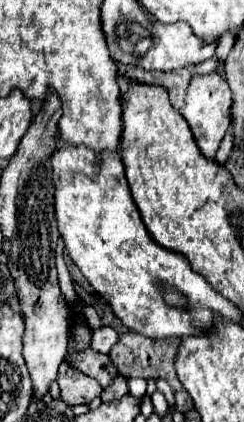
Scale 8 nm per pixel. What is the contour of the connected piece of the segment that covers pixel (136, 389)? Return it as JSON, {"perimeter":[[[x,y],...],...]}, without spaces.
{"perimeter":[[[128,378],[127,384],[132,396],[142,398],[147,388],[147,379],[144,378]]]}

